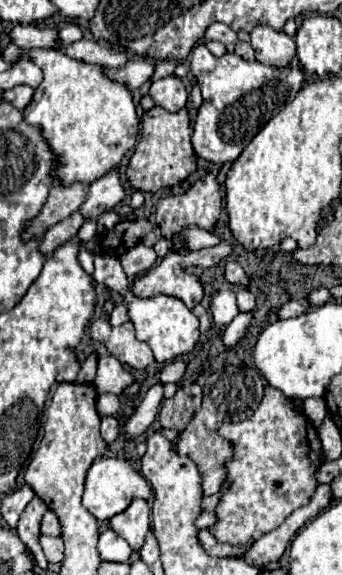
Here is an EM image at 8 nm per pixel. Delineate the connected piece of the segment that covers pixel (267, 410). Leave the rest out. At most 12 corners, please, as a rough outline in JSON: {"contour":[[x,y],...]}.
{"contour":[[266,386],[224,424],[232,486],[210,532],[254,542],[310,502],[318,432]]}

